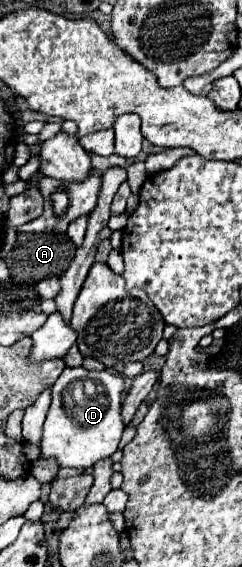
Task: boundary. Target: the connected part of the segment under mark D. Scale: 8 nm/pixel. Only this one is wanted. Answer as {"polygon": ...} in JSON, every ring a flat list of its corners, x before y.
{"polygon":[[65,368,51,388,51,406,43,424,41,456,57,458,61,468,91,468,97,460,109,458,121,440,121,392,123,378,111,370,93,372,79,368]]}

